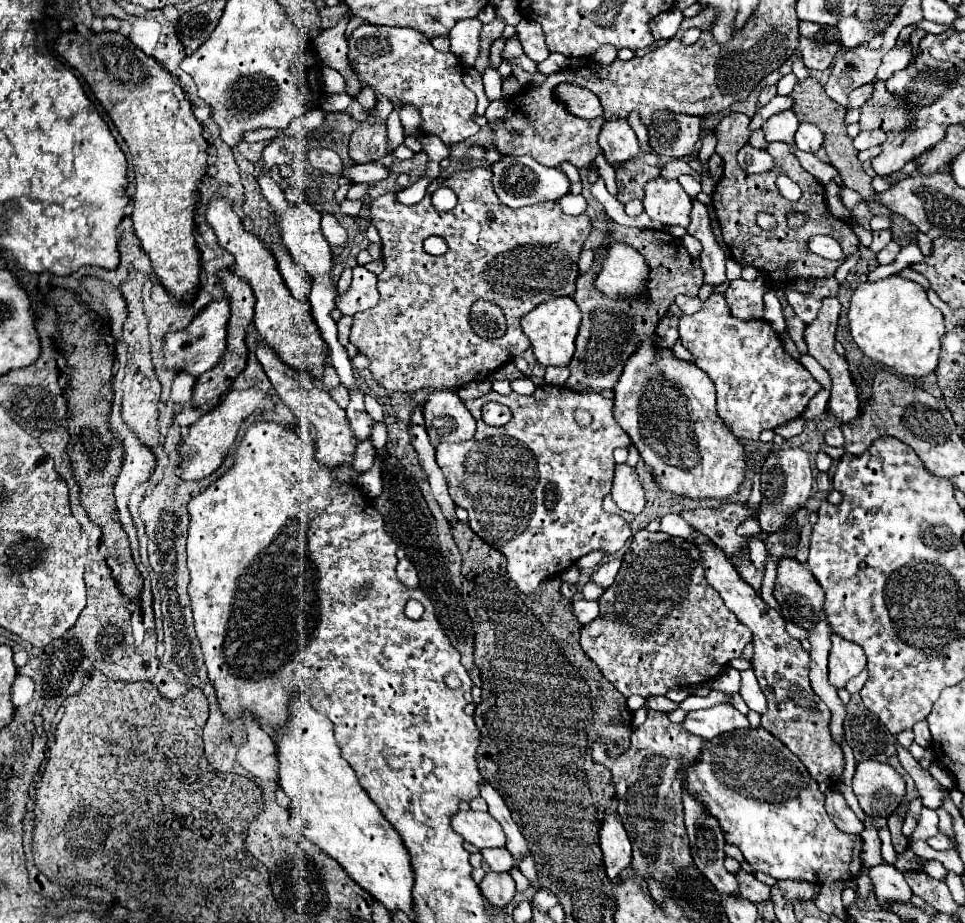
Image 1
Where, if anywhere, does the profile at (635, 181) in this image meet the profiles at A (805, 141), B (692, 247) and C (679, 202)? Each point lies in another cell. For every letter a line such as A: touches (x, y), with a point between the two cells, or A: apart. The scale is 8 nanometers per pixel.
A: apart
B: apart
C: touches (645, 185)

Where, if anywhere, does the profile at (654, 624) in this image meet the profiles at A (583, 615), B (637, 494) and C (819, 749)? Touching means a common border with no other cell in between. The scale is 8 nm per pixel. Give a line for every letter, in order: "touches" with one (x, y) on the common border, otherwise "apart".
A: touches (596, 616)
B: apart
C: touches (721, 596)

